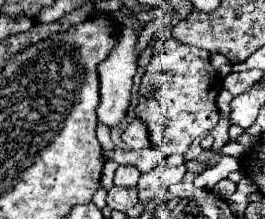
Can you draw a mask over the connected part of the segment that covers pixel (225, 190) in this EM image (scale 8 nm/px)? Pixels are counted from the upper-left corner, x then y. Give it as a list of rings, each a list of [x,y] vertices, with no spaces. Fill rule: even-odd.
[[[228,178],[220,180],[220,182],[212,188],[212,192],[214,192],[214,194],[218,194],[220,198],[224,198],[224,200],[226,200],[226,198],[230,198],[234,190],[236,190],[236,184],[234,184],[232,180],[228,180]]]

